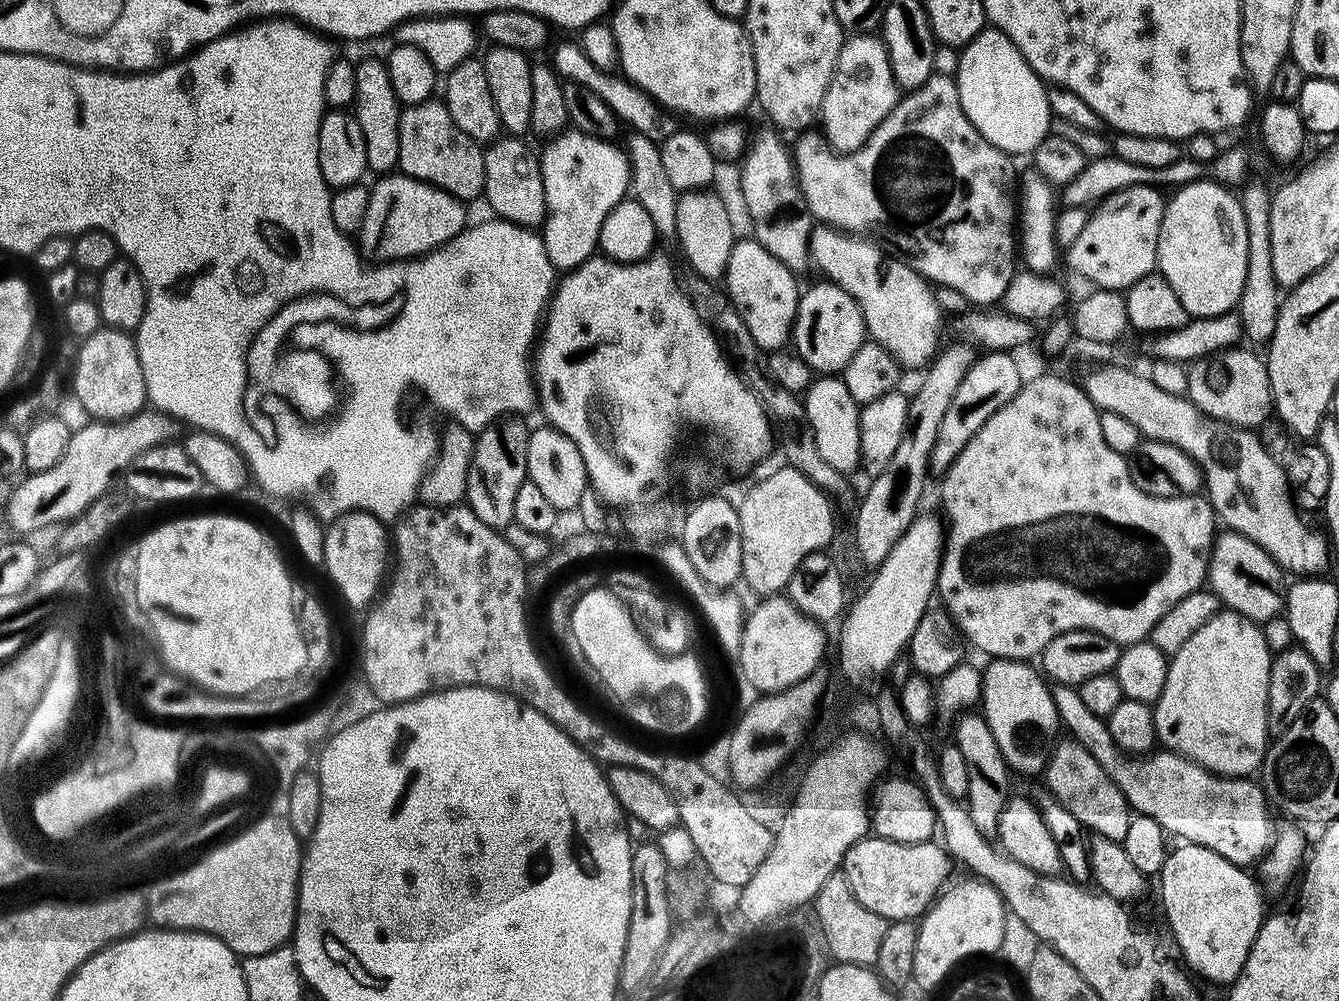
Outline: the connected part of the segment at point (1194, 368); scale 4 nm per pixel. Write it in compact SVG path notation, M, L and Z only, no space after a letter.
M1233 346L1225 351L1216 352L1212 356L1204 356L1201 360L1195 361L1187 369L1188 374L1188 391L1186 393L1188 399L1193 400L1195 404L1202 409L1206 414L1210 414L1214 418L1218 418L1219 420L1225 420L1227 424L1235 424L1237 428L1246 428L1249 430L1255 429L1257 426L1255 424L1260 424L1263 422L1264 419L1267 418L1268 412L1269 416L1270 413L1273 411L1274 405L1272 402L1272 391L1270 390L1270 378L1268 377L1268 366L1267 363L1263 359L1260 360L1258 357L1255 356L1252 352L1243 352L1243 347L1240 346Z

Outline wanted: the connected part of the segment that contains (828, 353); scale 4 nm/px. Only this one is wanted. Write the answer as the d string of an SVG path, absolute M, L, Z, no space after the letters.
M831 282L805 287L800 293L800 305L792 323L791 347L816 374L840 374L866 342L862 310L838 285Z

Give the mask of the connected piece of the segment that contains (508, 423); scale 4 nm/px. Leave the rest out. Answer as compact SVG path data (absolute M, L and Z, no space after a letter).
M504 418L495 424L489 424L483 428L476 436L476 445L474 446L474 458L470 462L470 478L468 479L468 494L466 497L467 507L478 514L486 526L503 530L508 524L514 521L514 501L518 495L518 490L528 479L526 470L526 446L528 445L529 425L524 425L520 418Z

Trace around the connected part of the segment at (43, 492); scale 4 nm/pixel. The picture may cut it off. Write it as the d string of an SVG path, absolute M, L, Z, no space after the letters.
M141 410L125 420L88 423L92 424L84 424L73 431L62 458L58 458L50 470L25 475L25 480L11 489L6 514L13 530L18 532L16 534L36 532L51 524L60 526L76 519L113 487L111 484L132 465L134 458L154 446L177 439L177 421L165 412L155 410Z

